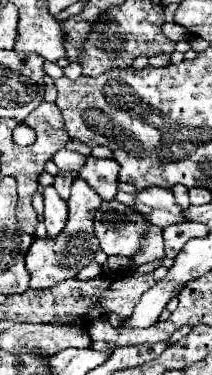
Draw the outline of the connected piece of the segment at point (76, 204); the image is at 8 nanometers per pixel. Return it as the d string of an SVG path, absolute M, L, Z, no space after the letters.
M80 178L72 182L70 198L68 198L68 220L64 232L56 236L56 240L36 238L26 254L26 268L30 272L30 288L52 288L54 284L76 278L76 274L94 260L94 254L100 250L96 234L94 234L94 212L100 206L100 196L88 188L88 184Z

